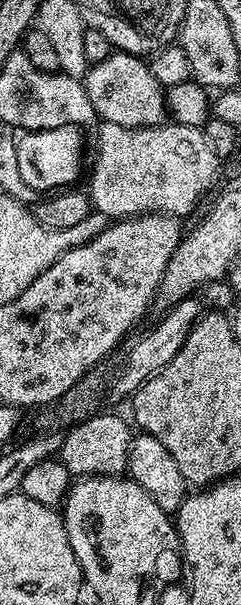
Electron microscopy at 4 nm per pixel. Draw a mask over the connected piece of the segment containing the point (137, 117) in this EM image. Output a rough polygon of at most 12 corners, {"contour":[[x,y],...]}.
{"contour":[[112,51],[83,89],[104,124],[152,128],[169,113],[148,61]]}

